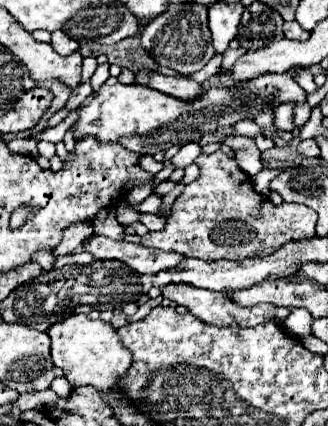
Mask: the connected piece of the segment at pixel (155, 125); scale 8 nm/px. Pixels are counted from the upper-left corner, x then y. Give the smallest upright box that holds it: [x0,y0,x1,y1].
[70,71,312,155]

